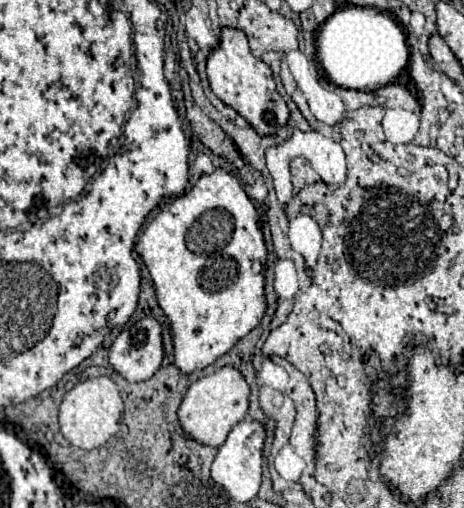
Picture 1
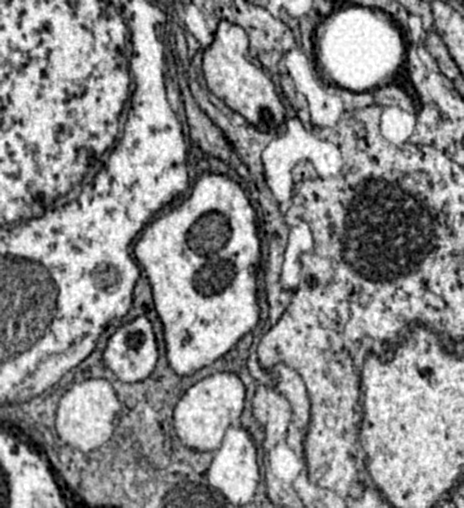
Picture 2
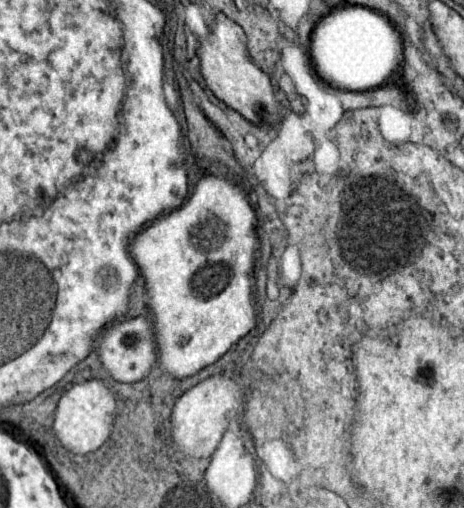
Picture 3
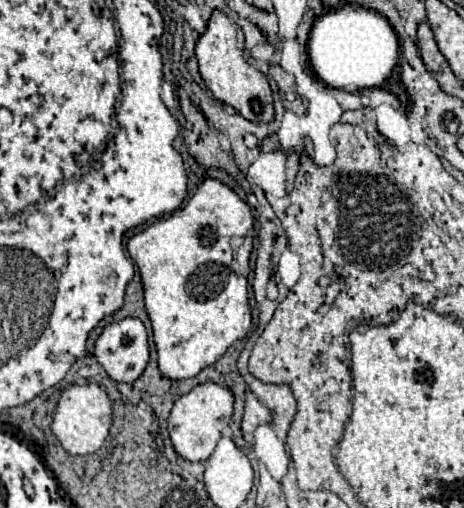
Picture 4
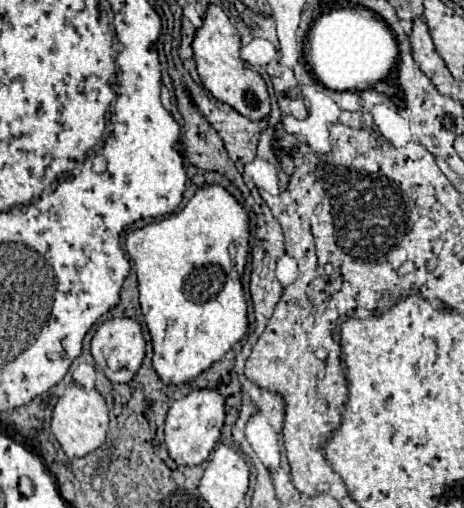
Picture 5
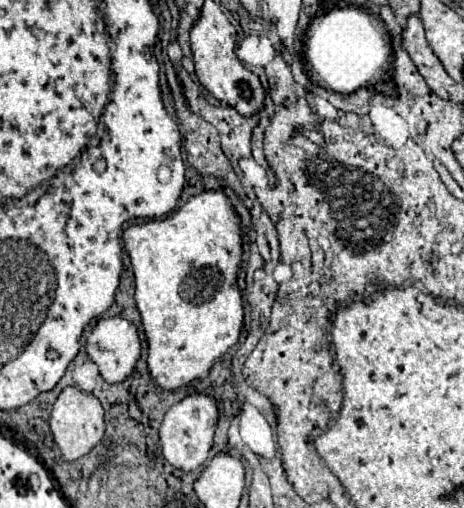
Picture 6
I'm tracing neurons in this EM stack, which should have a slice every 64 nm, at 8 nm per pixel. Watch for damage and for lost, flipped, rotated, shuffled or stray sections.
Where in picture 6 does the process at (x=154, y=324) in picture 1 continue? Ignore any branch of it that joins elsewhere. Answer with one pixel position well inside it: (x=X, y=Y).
(x=115, y=346)

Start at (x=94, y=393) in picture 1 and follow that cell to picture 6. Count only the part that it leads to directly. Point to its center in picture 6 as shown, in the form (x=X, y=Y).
(x=78, y=423)

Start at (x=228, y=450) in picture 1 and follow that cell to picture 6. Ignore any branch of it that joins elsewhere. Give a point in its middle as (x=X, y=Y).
(x=220, y=487)

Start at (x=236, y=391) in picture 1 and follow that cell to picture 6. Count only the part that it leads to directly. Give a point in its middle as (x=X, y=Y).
(x=187, y=435)

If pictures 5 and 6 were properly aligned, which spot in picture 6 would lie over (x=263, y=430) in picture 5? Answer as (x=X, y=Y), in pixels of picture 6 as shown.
(x=263, y=430)

